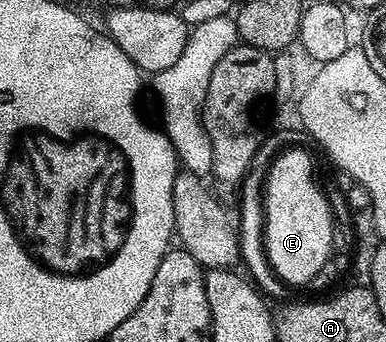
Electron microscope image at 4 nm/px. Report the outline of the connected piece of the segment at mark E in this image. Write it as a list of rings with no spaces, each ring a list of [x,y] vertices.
[[[286,149],[269,164],[264,184],[264,246],[267,258],[285,284],[306,285],[321,266],[328,262],[333,252],[333,227],[330,203],[319,180],[314,180],[314,167],[310,164],[310,155],[306,151]]]

